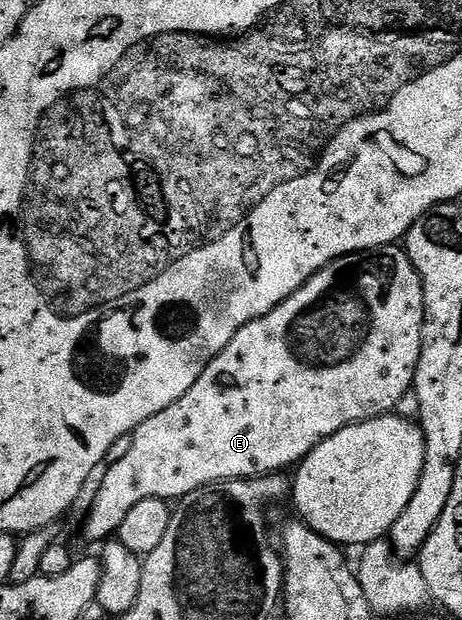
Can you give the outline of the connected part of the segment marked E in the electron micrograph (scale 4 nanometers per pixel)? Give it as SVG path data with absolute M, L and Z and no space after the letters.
M397 244L383 245L380 249L372 249L364 253L349 253L340 259L336 259L332 263L328 263L328 267L324 267L320 271L316 271L316 275L312 275L312 279L308 279L308 283L304 283L304 287L300 287L300 291L296 291L292 295L288 295L288 299L284 299L272 311L268 311L268 315L264 315L260 319L256 319L252 323L248 323L244 327L240 327L240 331L236 331L236 335L232 339L232 343L228 343L228 347L224 347L224 351L220 351L220 355L216 355L212 359L212 363L208 363L208 367L200 375L200 379L196 379L196 383L192 383L192 387L180 399L176 399L176 403L172 403L172 407L164 407L164 411L160 411L156 415L152 415L139 429L133 432L132 447L128 450L128 455L124 455L124 459L120 459L120 463L112 463L105 470L107 473L101 474L102 482L98 485L98 494L94 497L94 502L90 505L90 514L86 517L86 529L90 532L90 537L97 543L105 542L107 539L113 538L119 532L124 518L128 515L128 511L132 511L132 507L136 507L136 503L144 503L144 499L152 499L160 497L163 499L181 499L187 497L192 491L196 491L205 485L214 485L217 481L240 481L243 479L253 479L255 477L264 477L267 475L278 475L291 465L297 466L303 457L311 453L317 445L324 439L328 439L336 431L340 431L349 425L355 425L358 421L367 421L373 417L384 417L393 414L398 408L400 399L404 399L404 395L412 388L414 376L418 370L418 364L422 358L422 344L424 342L424 334L426 331L426 292L422 286L422 275L418 272L414 265L414 260L406 253L405 248L399 247Z

